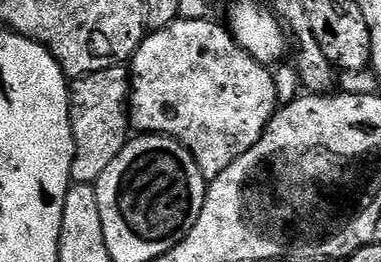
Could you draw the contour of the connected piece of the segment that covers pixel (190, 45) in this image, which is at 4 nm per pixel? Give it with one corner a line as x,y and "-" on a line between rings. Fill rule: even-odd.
180,17
177,21
167,24
161,30
146,33
145,39
139,44
137,51
131,59
131,81
129,83
129,120
132,129
146,134
164,134
167,138
173,138
180,142
188,150
191,157
197,162
201,174
205,179
212,180
219,175
243,152
247,152
263,136
263,132
269,127
269,122
279,109
279,103
275,96
275,80
273,70
268,65
257,62
245,49
233,39
232,34
224,25
213,22
209,18
203,20
187,20

